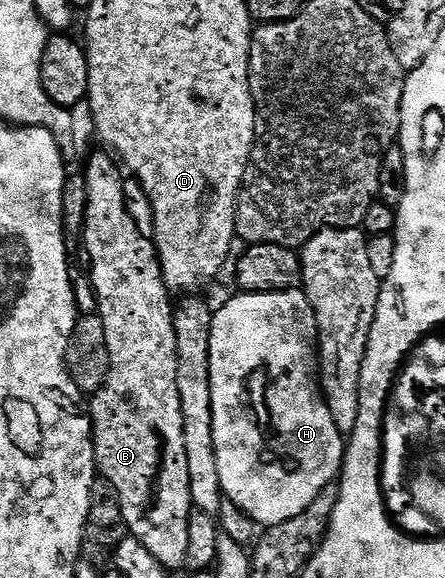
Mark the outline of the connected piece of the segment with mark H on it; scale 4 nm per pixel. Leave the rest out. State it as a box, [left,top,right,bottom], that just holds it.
[209,289,345,527]

